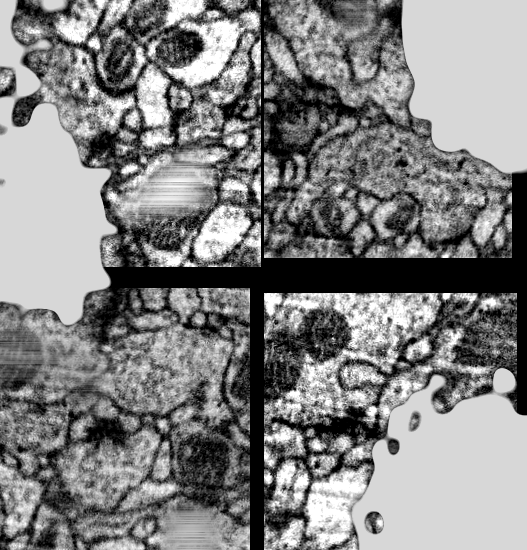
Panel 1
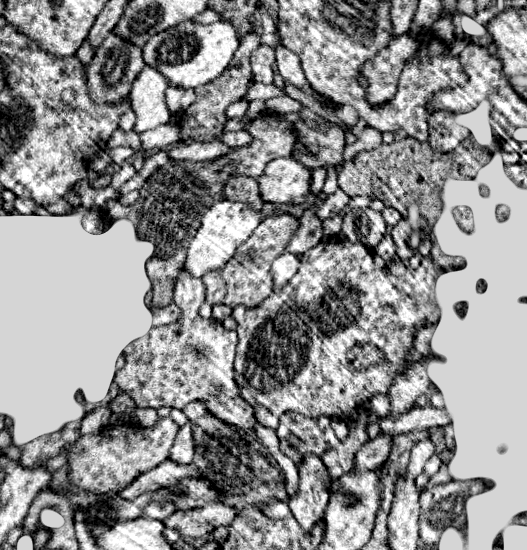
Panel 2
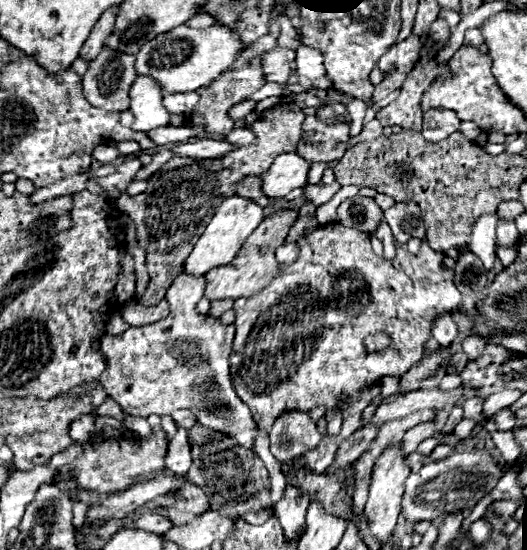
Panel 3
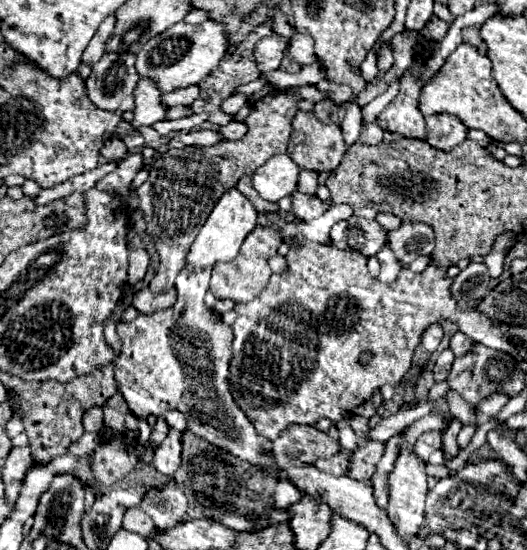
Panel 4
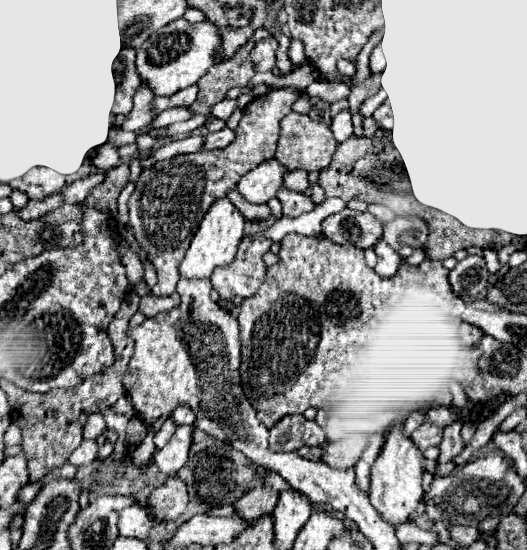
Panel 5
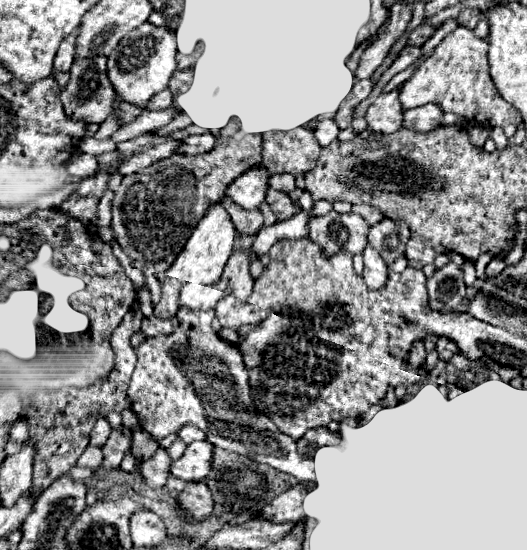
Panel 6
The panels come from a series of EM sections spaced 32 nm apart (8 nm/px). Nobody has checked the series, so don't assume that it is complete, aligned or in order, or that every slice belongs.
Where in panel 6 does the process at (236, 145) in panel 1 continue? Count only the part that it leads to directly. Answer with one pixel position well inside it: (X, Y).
(195, 145)

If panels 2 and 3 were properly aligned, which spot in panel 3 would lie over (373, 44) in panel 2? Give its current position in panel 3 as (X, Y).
(389, 43)

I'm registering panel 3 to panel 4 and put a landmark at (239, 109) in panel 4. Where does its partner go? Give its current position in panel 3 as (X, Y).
(243, 117)

